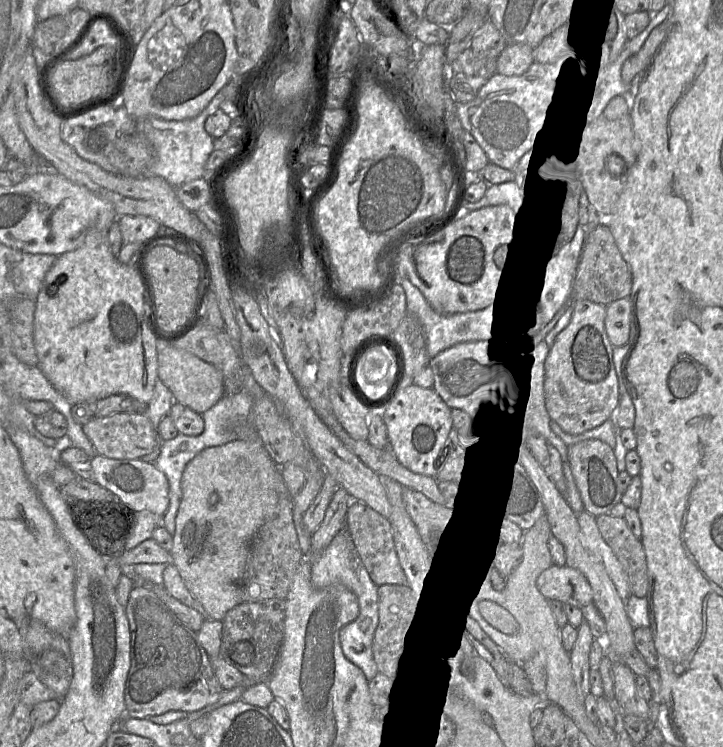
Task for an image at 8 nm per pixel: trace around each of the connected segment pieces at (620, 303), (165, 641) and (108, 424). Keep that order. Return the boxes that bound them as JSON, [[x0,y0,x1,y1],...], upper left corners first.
[[605,297,631,347],[124,585,224,719],[82,412,157,459]]

